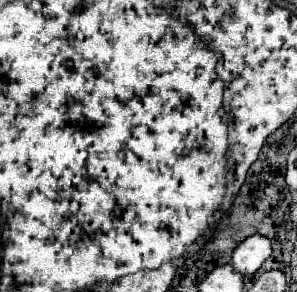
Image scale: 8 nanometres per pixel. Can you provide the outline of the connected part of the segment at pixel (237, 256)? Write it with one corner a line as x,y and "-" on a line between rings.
254,234
242,240
232,254
232,266
244,276
252,276
260,270
264,260
272,254
272,242
266,236

